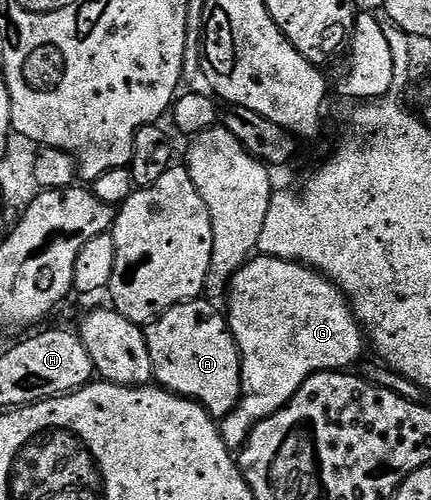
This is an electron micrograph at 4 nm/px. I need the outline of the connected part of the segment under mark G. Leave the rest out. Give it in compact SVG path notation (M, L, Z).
M250 261L233 274L228 292L227 318L232 333L241 351L241 400L236 409L220 420L219 426L225 446L237 453L249 440L253 426L262 423L279 409L283 409L295 397L295 393L311 376L320 371L345 371L357 363L367 351L367 336L349 301L341 288L321 272L303 263L284 261Z

